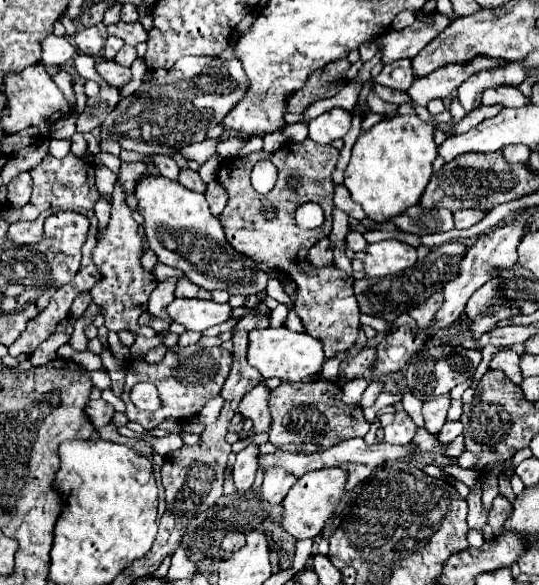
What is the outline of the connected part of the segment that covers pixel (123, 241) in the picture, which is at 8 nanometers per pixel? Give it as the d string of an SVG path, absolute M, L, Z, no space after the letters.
M115 185L113 191L113 209L111 209L111 221L103 235L99 235L99 243L93 251L93 261L101 273L101 279L91 289L93 301L103 309L105 315L105 327L109 331L131 331L135 335L153 337L155 331L149 327L141 327L137 323L139 315L147 309L147 299L151 291L157 287L157 279L141 269L141 255L143 255L143 243L137 235L137 223L131 217L131 209L125 203L125 195Z

